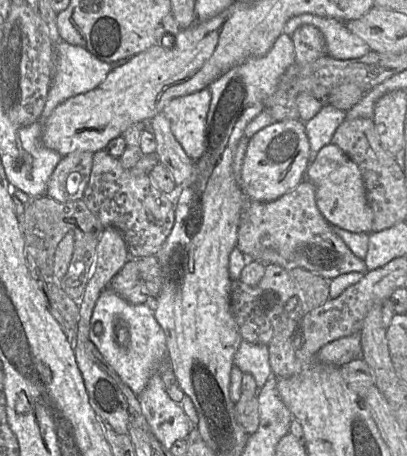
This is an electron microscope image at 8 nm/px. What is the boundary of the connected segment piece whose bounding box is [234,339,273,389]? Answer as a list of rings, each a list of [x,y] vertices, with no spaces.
[[[242,339],[234,356],[234,365],[243,373],[254,376],[258,389],[264,386],[273,374],[267,345],[254,344]]]

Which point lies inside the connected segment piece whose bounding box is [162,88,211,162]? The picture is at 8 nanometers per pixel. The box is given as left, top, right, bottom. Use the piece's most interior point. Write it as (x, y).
(187, 114)

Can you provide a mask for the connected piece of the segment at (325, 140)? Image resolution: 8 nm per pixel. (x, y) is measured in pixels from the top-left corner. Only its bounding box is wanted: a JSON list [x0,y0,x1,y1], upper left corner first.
[304,103,346,164]

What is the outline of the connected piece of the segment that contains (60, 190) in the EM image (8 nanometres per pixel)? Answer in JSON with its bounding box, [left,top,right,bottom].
[46,151,93,202]

